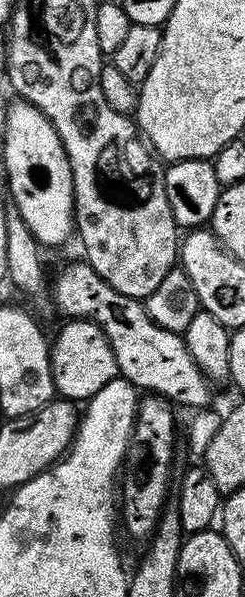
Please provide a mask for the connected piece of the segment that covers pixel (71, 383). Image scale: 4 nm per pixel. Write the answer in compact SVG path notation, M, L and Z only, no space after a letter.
M68 319L65 325L50 341L52 355L52 378L56 384L57 394L73 403L87 402L106 383L110 383L120 372L114 351L102 331L92 321L87 319Z

